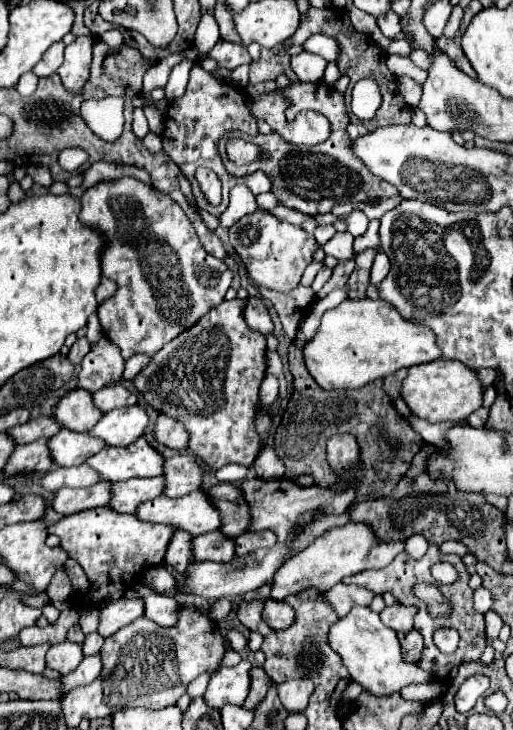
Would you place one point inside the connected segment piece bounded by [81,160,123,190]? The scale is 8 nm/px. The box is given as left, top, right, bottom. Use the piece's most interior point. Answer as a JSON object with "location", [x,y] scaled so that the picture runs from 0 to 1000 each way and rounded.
{"location":[197,233]}

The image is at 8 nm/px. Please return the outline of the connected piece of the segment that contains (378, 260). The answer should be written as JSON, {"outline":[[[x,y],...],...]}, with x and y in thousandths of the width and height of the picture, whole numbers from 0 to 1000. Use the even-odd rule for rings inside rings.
{"outline":[[[739,345],[731,351],[731,359],[727,359],[727,367],[723,367],[723,389],[739,392],[739,386],[754,378],[758,373],[758,353],[750,345]]]}

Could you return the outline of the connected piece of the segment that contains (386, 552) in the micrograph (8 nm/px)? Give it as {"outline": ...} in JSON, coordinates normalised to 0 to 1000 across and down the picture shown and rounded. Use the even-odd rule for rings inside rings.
{"outline":[[[676,715],[665,723],[637,726],[602,751],[595,751],[579,762],[563,764],[536,784],[524,819],[548,825],[559,816],[583,814],[583,811],[591,811],[598,805],[630,811],[630,808],[649,805],[653,800],[661,800],[673,789],[688,789],[688,786],[719,781],[719,778],[747,778],[747,775],[754,775],[778,756],[786,756],[786,751],[789,751],[786,740],[750,745],[750,742],[731,740],[731,732],[727,732],[727,726],[715,718],[708,718],[708,715],[700,715],[700,718]]]}

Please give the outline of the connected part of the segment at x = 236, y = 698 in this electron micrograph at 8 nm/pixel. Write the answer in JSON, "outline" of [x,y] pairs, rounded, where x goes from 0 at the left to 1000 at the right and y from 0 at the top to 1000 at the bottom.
{"outline":[[[474,904],[454,915],[427,915],[415,921],[396,953],[404,967],[423,973],[431,973],[439,964],[470,967],[485,951],[485,918],[489,910]]]}

